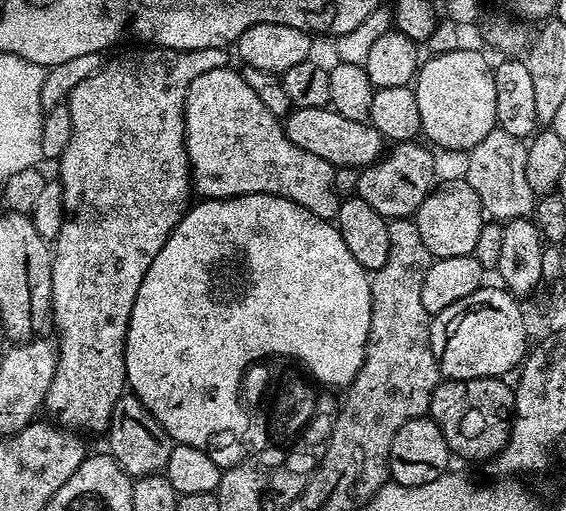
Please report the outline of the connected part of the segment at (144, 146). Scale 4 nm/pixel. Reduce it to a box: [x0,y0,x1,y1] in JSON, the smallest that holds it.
[44,46,230,433]

